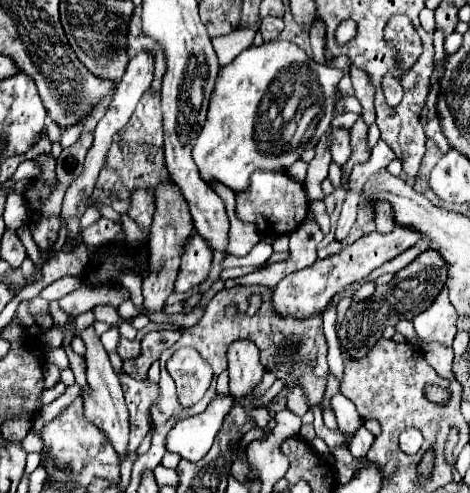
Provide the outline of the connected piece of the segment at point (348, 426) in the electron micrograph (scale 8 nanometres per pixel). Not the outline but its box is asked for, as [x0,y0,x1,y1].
[332,393,362,435]

